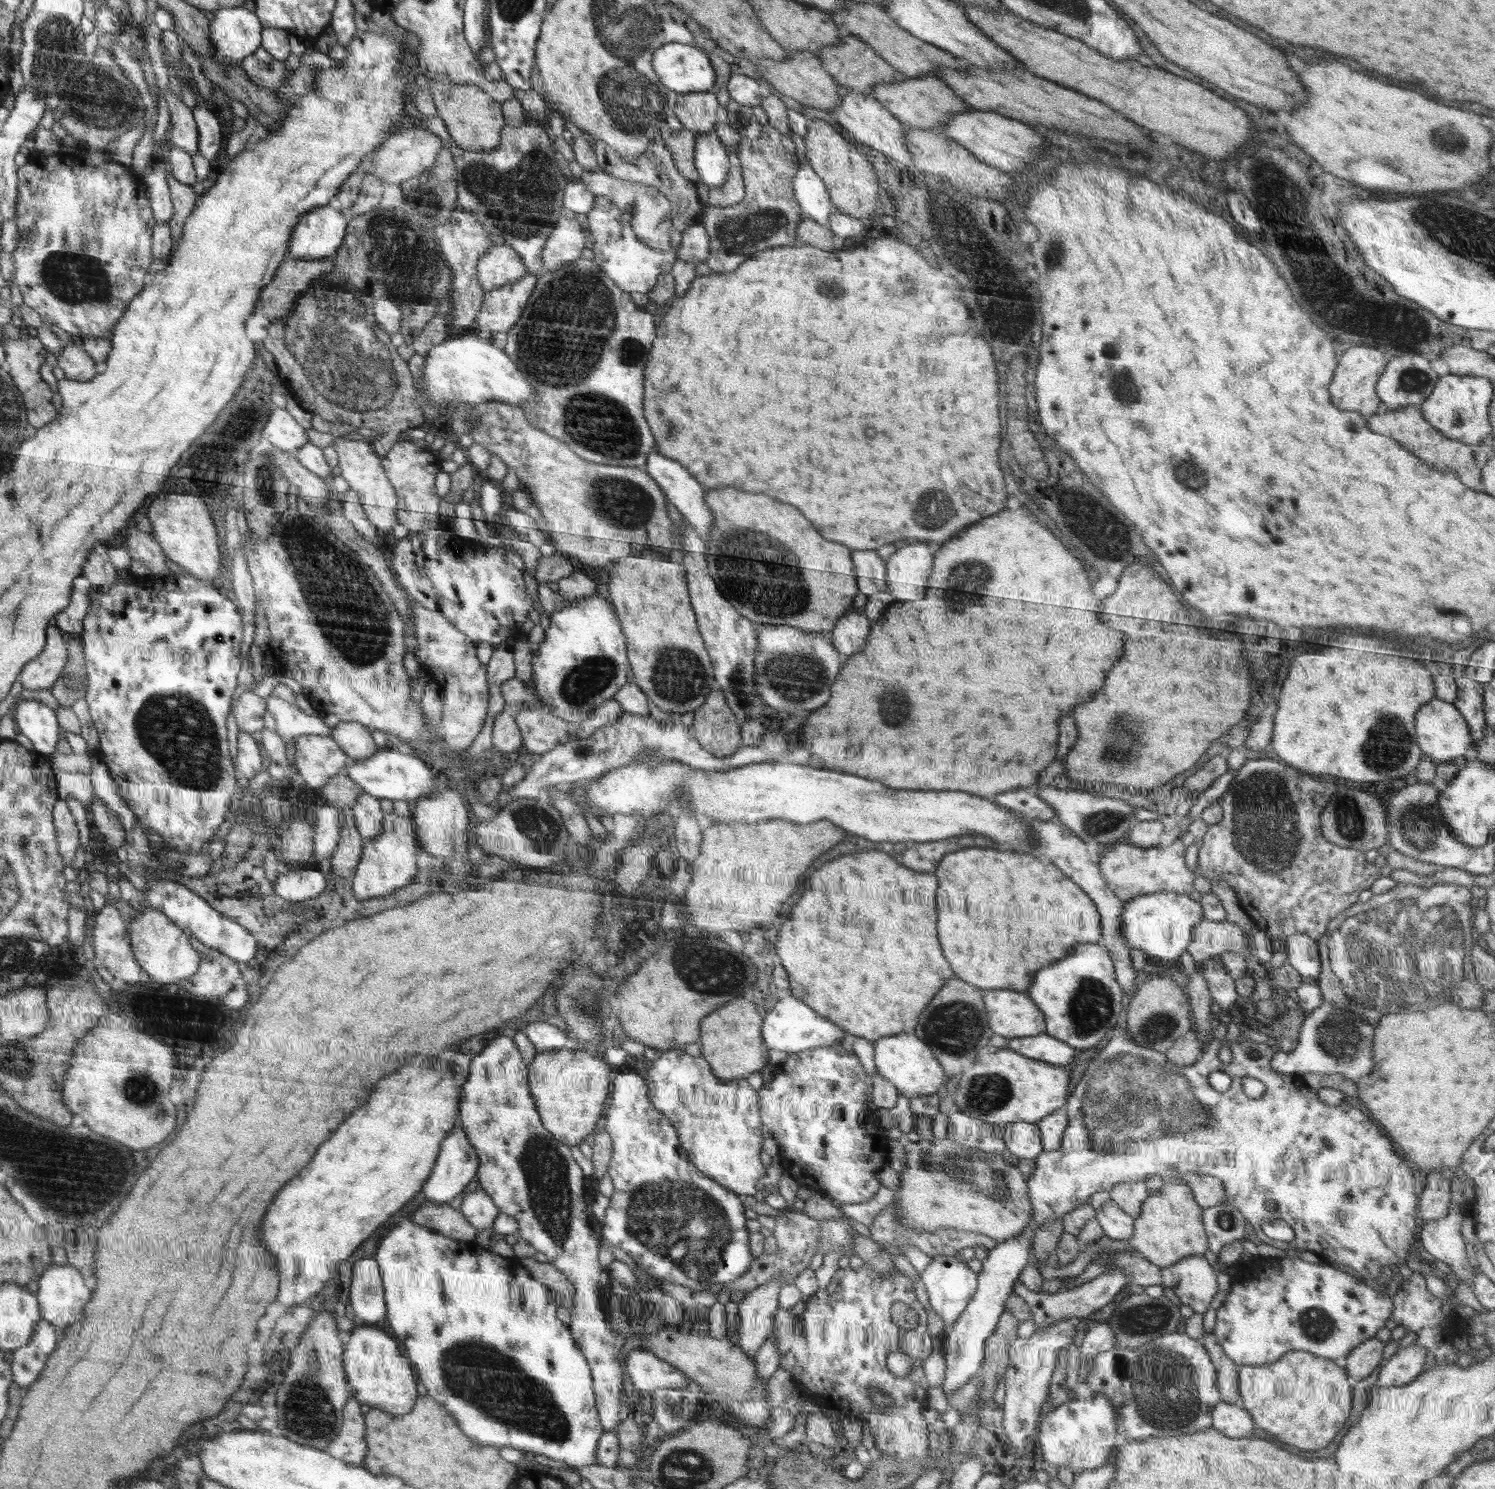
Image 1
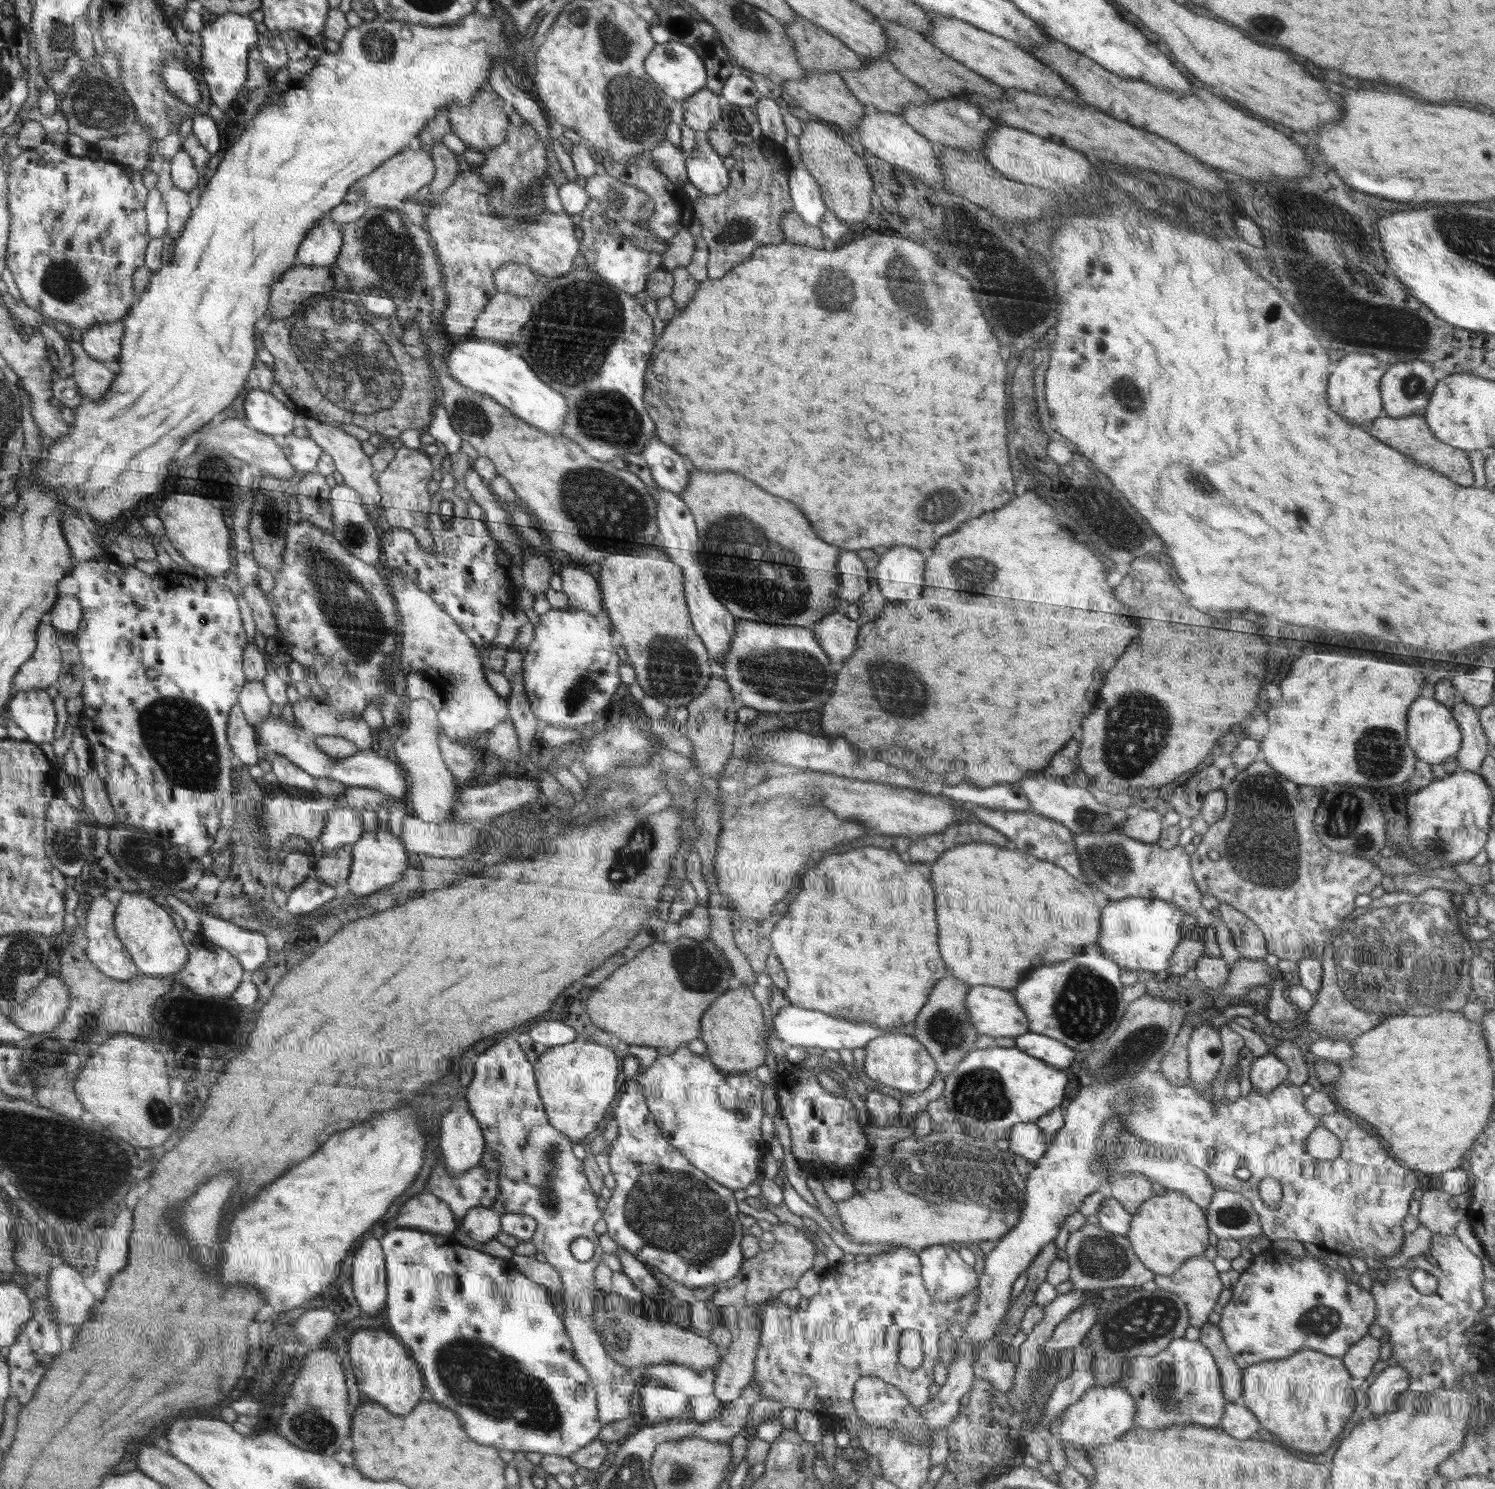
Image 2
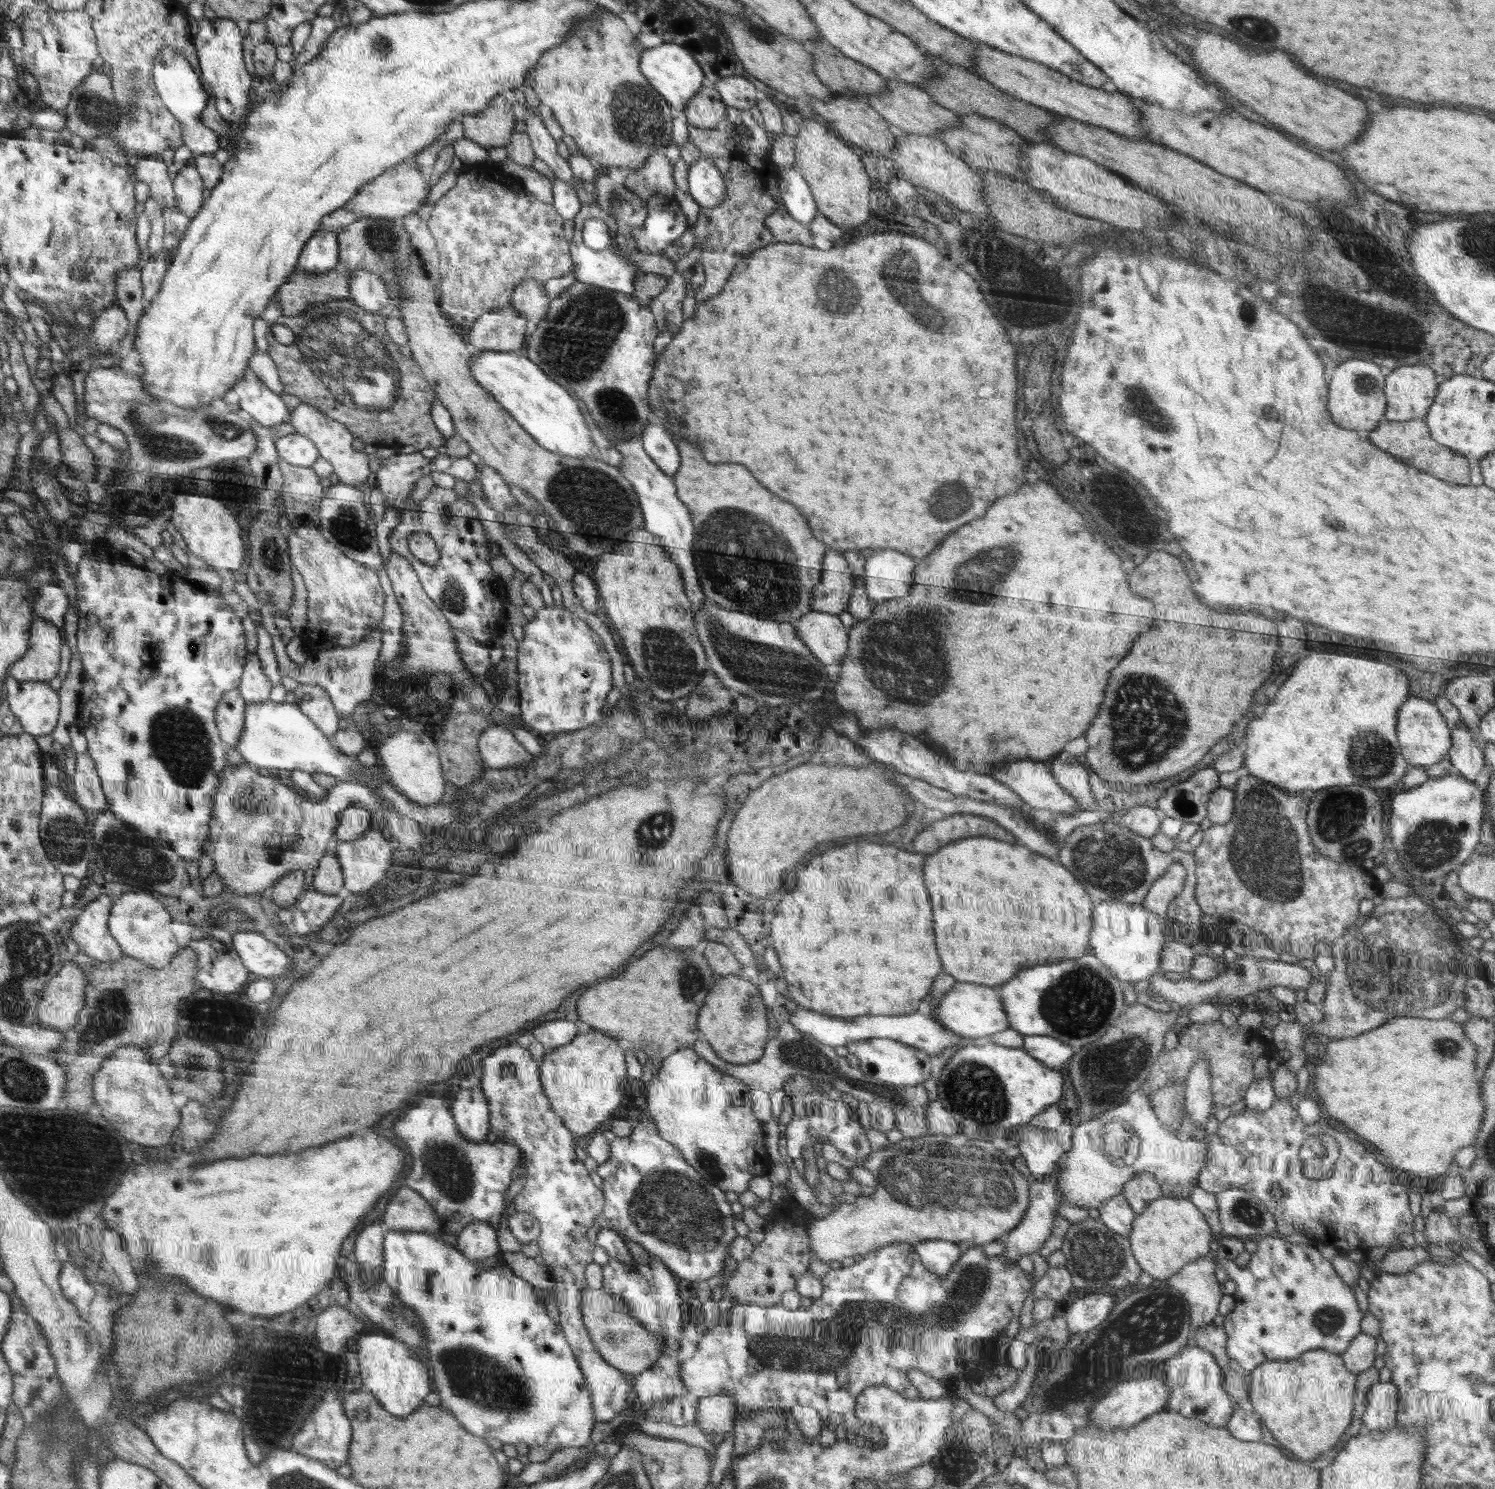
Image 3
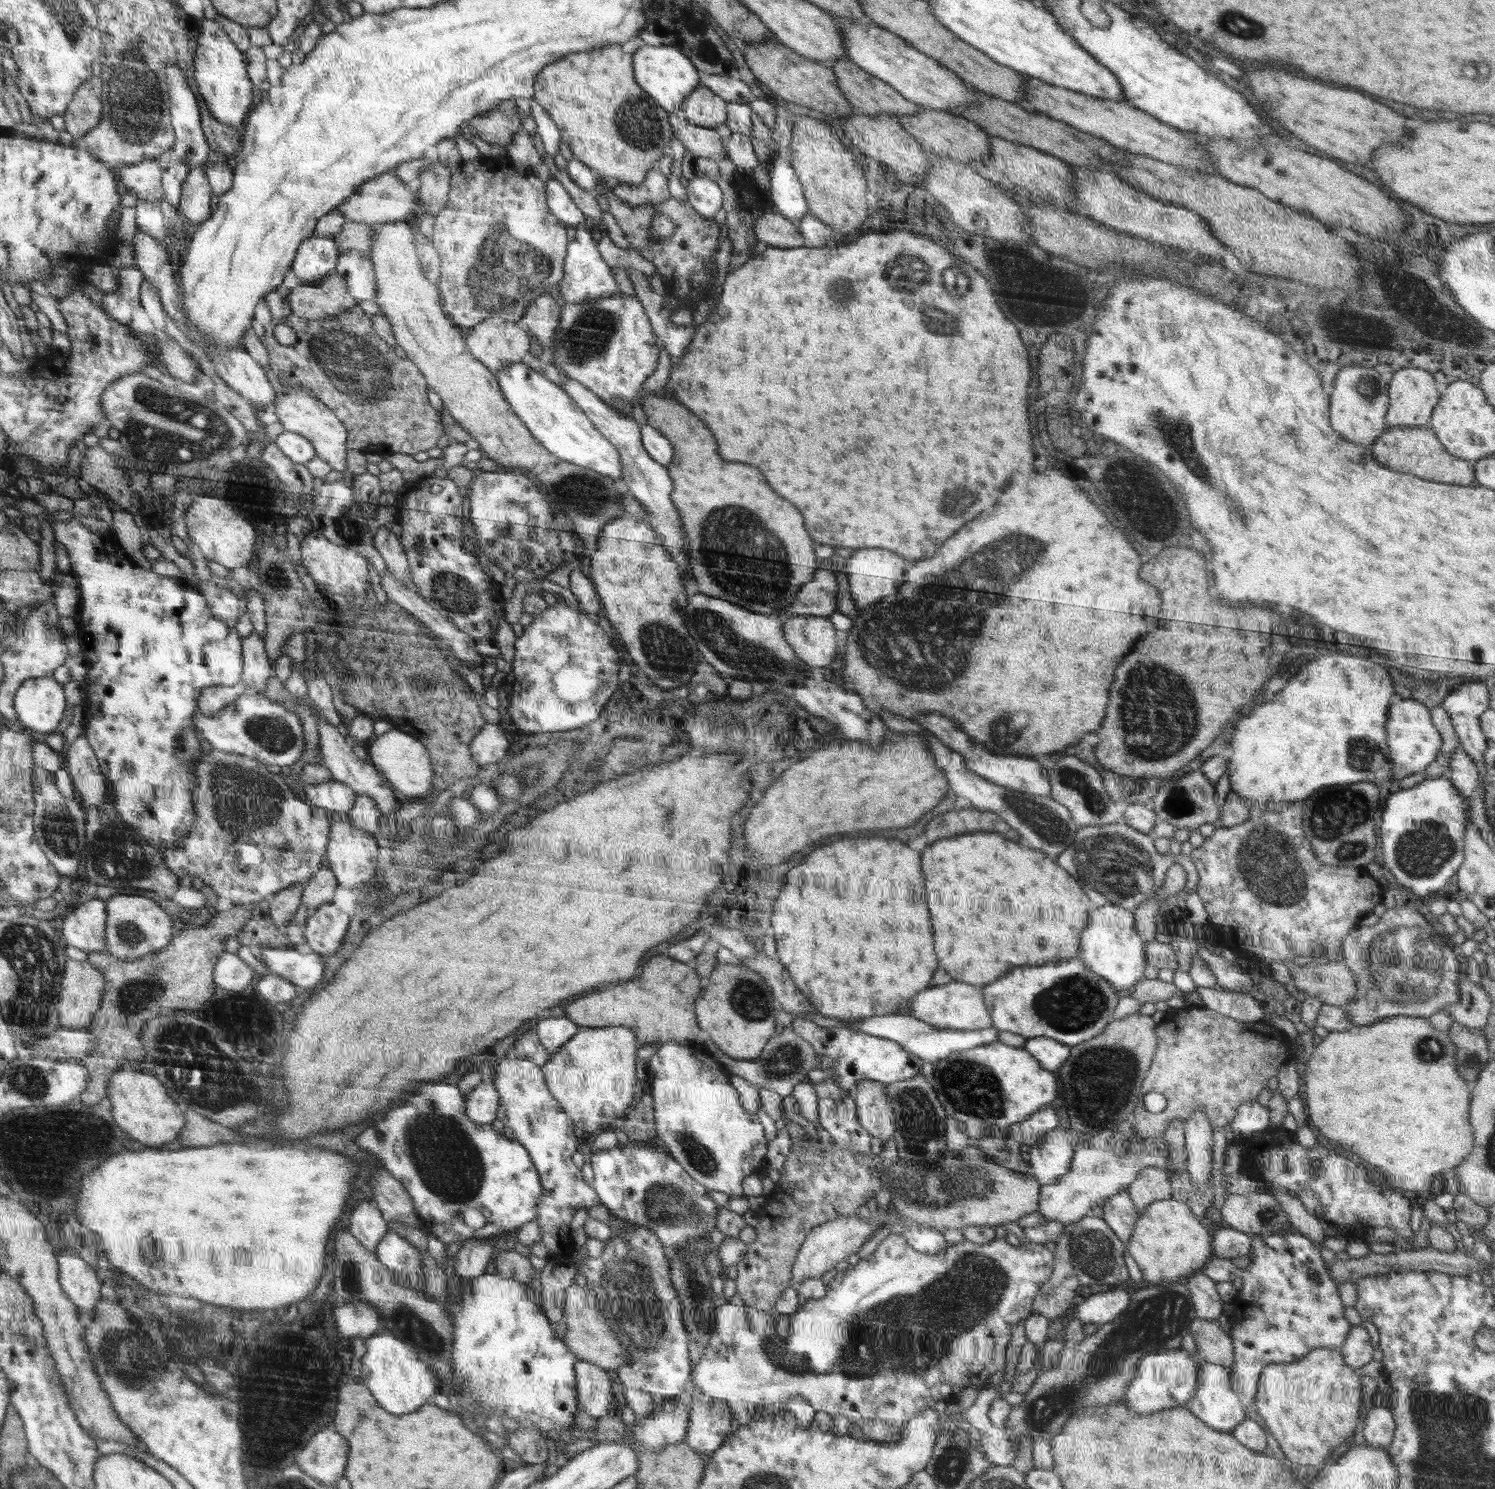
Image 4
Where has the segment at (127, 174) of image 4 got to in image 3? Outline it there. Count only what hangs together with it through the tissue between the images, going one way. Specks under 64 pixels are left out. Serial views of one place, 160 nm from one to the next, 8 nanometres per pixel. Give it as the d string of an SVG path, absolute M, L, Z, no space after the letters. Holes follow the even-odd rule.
M157 155L136 160L134 167L136 180L148 185L150 197L164 208L172 208L178 205L175 192L172 192L172 182L168 178L166 164L162 160L158 160Z

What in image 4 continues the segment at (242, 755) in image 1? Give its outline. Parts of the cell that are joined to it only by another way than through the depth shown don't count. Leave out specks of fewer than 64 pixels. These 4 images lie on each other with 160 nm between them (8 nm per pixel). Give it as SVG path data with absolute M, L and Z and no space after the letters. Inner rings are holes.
M242 680L232 686L208 687L202 689L199 698L199 709L207 715L215 715L222 708L228 708L228 704L234 704L242 694L248 692L248 688Z

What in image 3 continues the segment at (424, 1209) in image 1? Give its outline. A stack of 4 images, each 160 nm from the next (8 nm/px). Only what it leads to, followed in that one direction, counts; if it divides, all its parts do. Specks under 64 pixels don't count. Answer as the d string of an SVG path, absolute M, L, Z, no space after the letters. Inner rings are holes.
M400 1186L386 1204L382 1218L386 1231L439 1232L439 1220L433 1208L414 1189Z

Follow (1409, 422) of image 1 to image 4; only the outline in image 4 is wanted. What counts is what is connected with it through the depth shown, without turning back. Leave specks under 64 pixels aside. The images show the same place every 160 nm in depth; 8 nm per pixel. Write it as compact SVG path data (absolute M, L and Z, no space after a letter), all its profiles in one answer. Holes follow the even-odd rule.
M1430 426L1391 427L1370 446L1370 453L1386 468L1394 472L1413 474L1438 483L1470 486L1475 479L1475 465L1452 456L1437 439Z

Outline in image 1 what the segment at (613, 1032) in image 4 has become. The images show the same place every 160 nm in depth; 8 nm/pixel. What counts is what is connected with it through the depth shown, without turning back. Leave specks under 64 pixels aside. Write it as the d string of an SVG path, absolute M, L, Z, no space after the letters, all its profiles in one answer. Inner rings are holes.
M566 1046L562 1049L536 1054L532 1063L527 1065L527 1071L536 1110L539 1112L543 1125L561 1143L568 1146L580 1144L596 1128L596 1122L602 1118L604 1102L606 1102L608 1092L610 1092L610 1068L608 1068L608 1064L590 1052L574 1050Z

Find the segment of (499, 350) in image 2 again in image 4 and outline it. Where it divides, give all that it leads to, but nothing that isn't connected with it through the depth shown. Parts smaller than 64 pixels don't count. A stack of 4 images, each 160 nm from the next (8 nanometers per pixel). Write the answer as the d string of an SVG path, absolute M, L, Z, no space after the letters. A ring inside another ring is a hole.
M520 362L508 365L495 374L515 413L552 454L560 460L589 468L598 474L616 480L622 478L624 466L621 465L619 450L590 421L583 410L579 409L567 391Z

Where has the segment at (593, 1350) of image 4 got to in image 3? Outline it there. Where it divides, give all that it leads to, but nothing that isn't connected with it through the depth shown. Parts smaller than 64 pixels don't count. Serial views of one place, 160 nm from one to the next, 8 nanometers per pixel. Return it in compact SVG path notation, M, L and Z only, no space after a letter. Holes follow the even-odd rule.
M584 1288L581 1295L584 1327L603 1358L623 1373L637 1375L650 1369L665 1349L663 1338L642 1327L642 1323L638 1323L635 1317L626 1316L622 1312L604 1312L602 1288Z

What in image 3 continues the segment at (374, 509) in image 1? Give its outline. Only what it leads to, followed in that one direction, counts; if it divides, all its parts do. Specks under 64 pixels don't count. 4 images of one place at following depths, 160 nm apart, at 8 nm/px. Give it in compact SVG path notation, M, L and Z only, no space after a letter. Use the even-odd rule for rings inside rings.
M300 403L287 416L288 423L294 426L296 433L307 436L319 450L319 456L325 458L332 466L340 482L366 489L366 481L371 476L369 457L361 451L352 449L354 435L336 419L308 403Z

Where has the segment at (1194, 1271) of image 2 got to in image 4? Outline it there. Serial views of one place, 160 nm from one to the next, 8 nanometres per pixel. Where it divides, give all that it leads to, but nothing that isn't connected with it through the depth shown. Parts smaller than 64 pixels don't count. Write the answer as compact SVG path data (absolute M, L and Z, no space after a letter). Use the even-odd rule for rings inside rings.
M1202 1271L1188 1276L1184 1282L1192 1293L1195 1315L1200 1320L1217 1321L1222 1316L1223 1300L1216 1292L1214 1280Z

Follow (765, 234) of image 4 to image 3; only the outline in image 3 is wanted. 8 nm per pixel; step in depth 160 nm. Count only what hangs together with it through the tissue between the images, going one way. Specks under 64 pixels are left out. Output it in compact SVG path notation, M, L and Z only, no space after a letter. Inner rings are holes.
M784 208L775 210L768 218L765 218L764 225L772 234L774 243L804 246L812 246L813 244L809 226L794 220Z

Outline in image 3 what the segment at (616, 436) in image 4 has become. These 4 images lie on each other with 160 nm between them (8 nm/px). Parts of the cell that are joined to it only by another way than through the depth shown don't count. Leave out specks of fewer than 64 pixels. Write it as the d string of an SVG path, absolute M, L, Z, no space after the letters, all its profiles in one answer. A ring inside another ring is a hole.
M634 437L625 441L616 441L613 444L615 450L622 454L622 461L618 469L622 471L623 477L631 482L638 495L639 505L642 507L644 530L656 534L662 540L662 546L678 548L678 554L672 554L676 558L676 564L680 570L684 570L684 584L688 586L688 598L692 598L693 610L698 610L708 598L700 589L698 573L694 568L694 556L692 556L692 542L694 542L694 525L692 517L686 505L677 497L675 480L669 477L660 466L653 461L651 455L643 449L642 438Z

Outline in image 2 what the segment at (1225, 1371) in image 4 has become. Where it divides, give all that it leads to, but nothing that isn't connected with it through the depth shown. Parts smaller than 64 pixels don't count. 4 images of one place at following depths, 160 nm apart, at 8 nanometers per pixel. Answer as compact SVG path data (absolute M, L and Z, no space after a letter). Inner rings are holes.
M1185 1337L1172 1340L1156 1356L1134 1356L1123 1362L1123 1378L1115 1386L1124 1387L1134 1399L1137 1408L1135 1424L1132 1429L1162 1430L1176 1425L1195 1424L1216 1427L1221 1424L1226 1404L1221 1389L1221 1376L1212 1353L1200 1342Z

